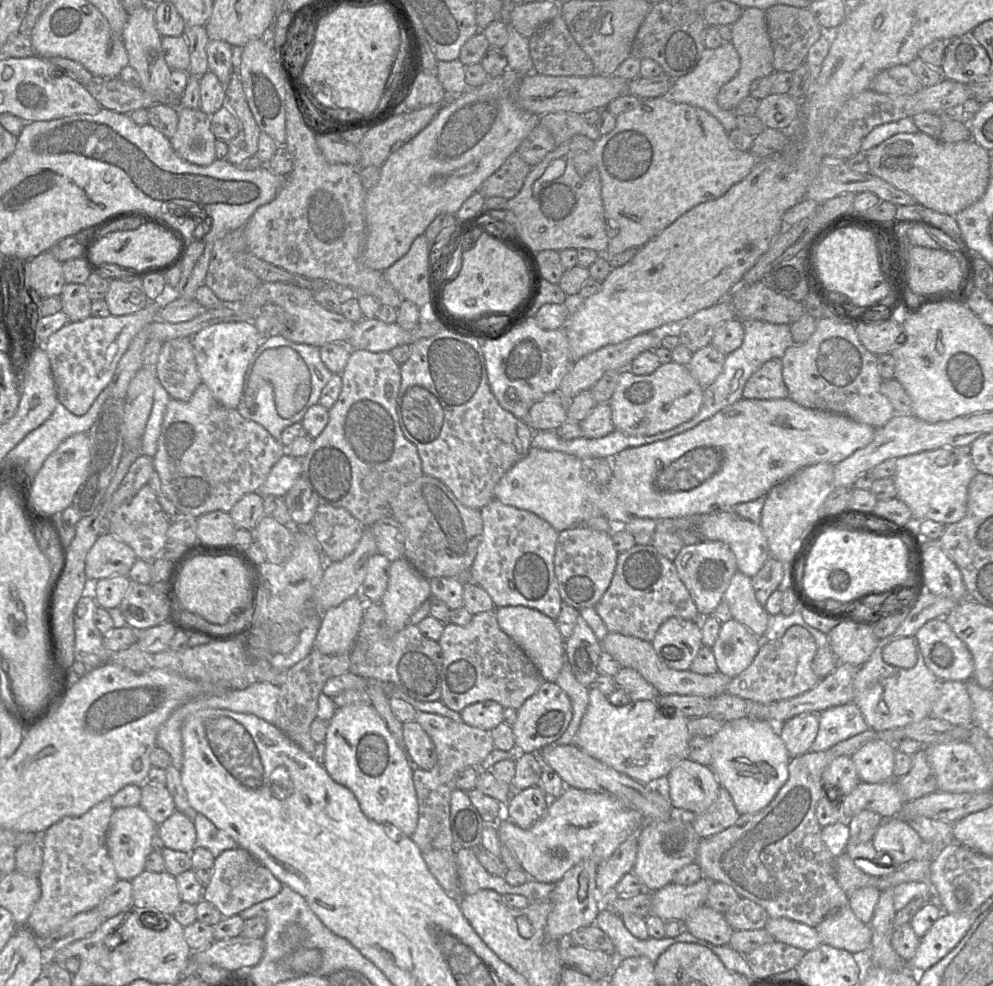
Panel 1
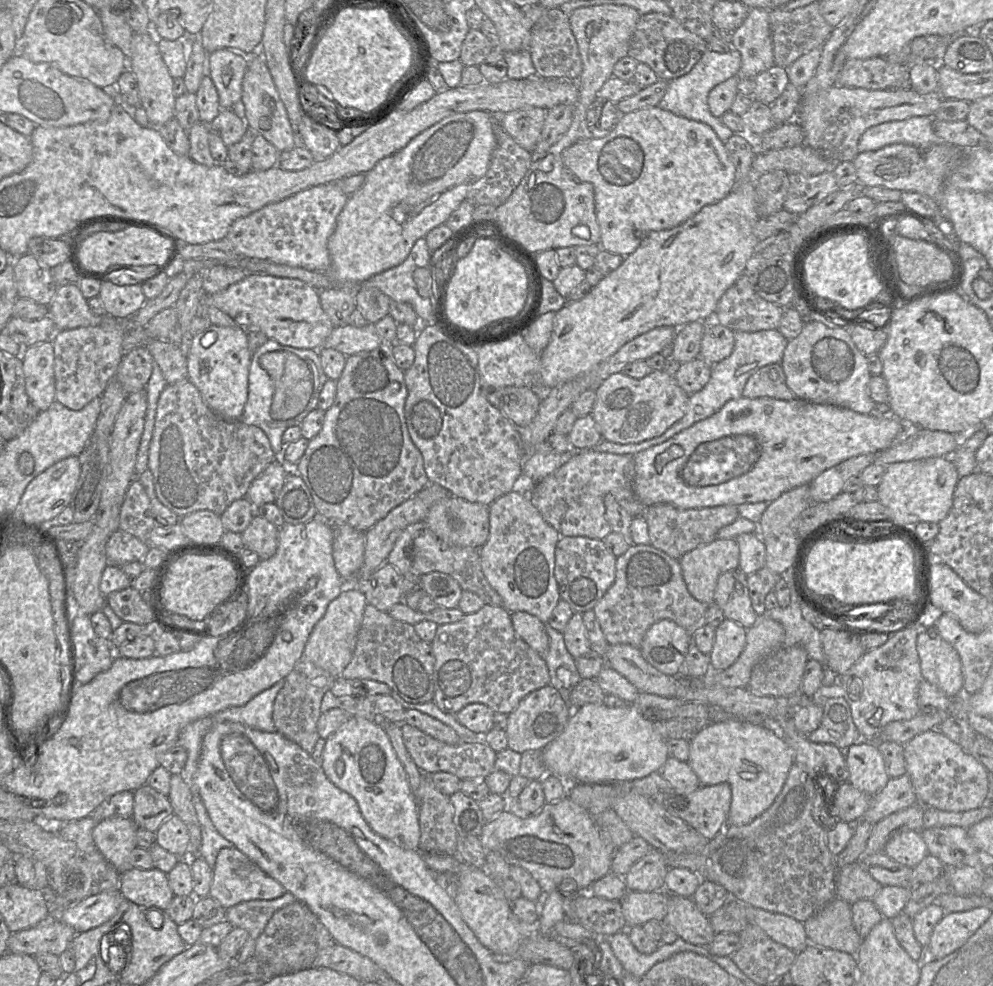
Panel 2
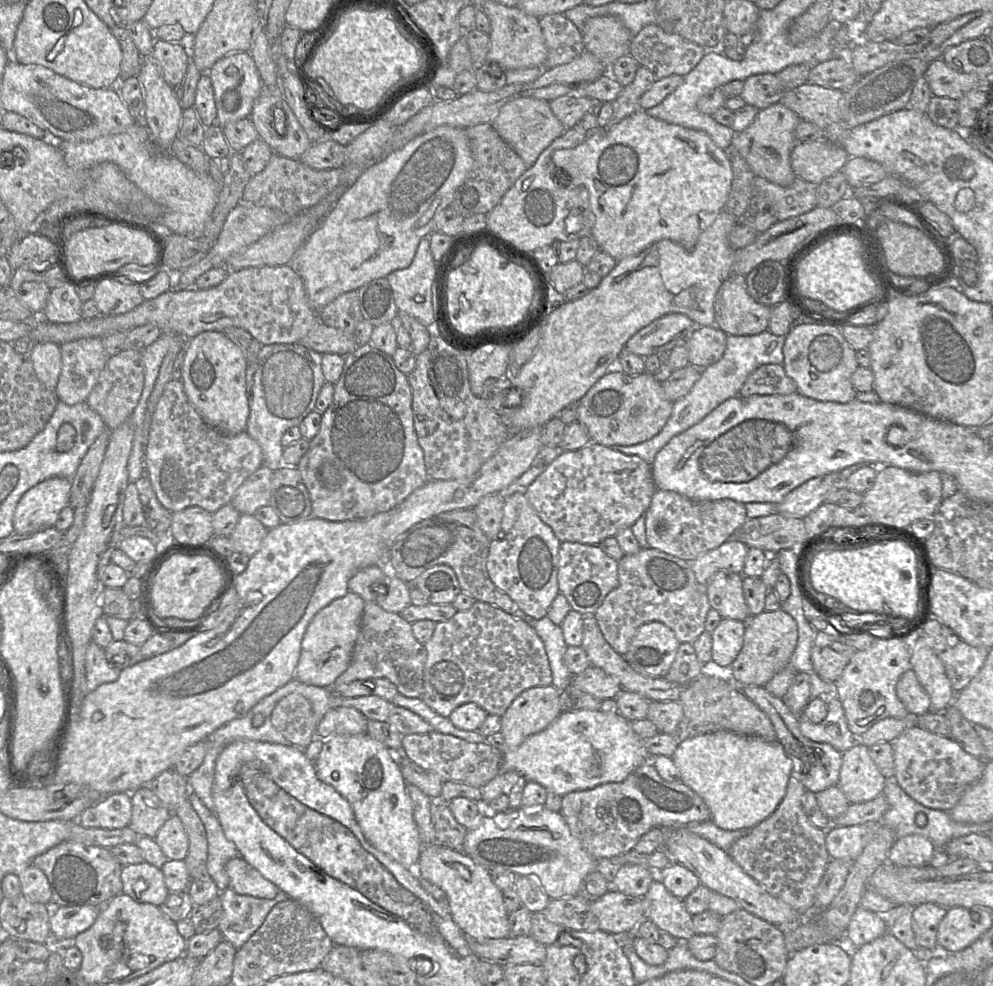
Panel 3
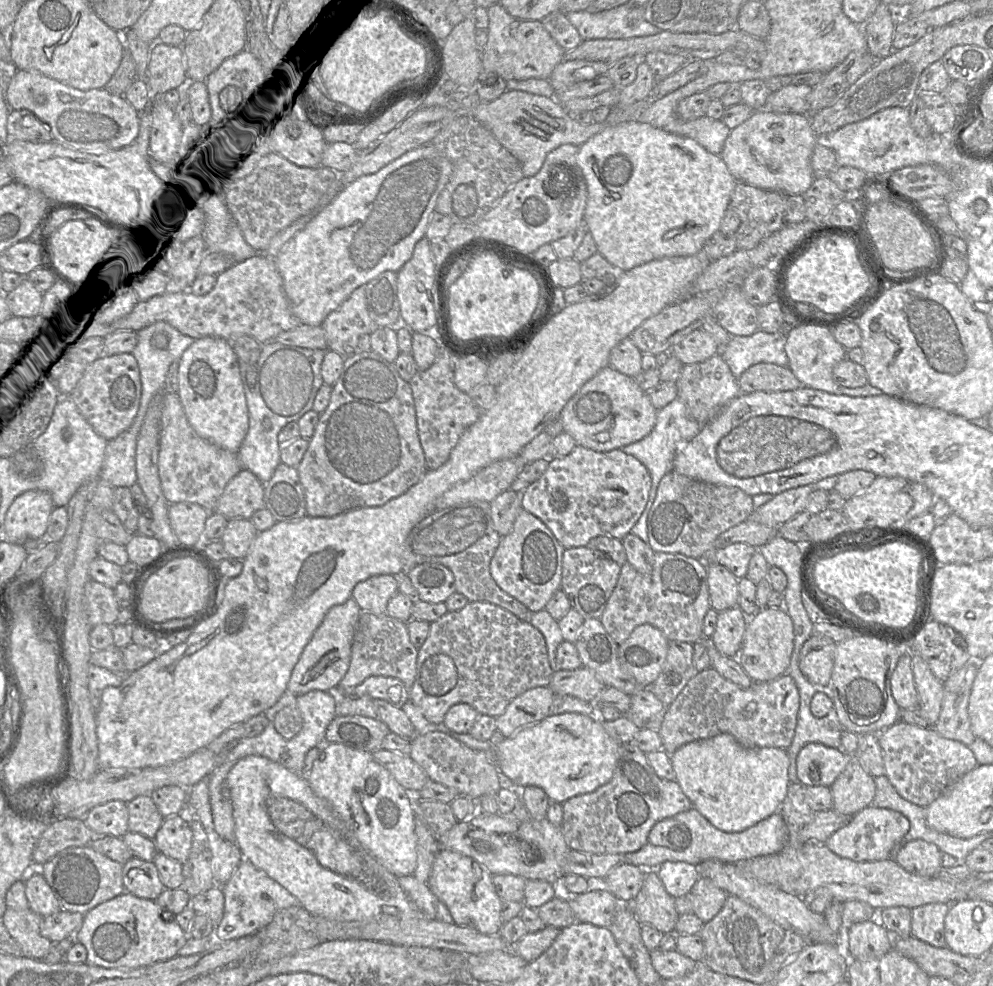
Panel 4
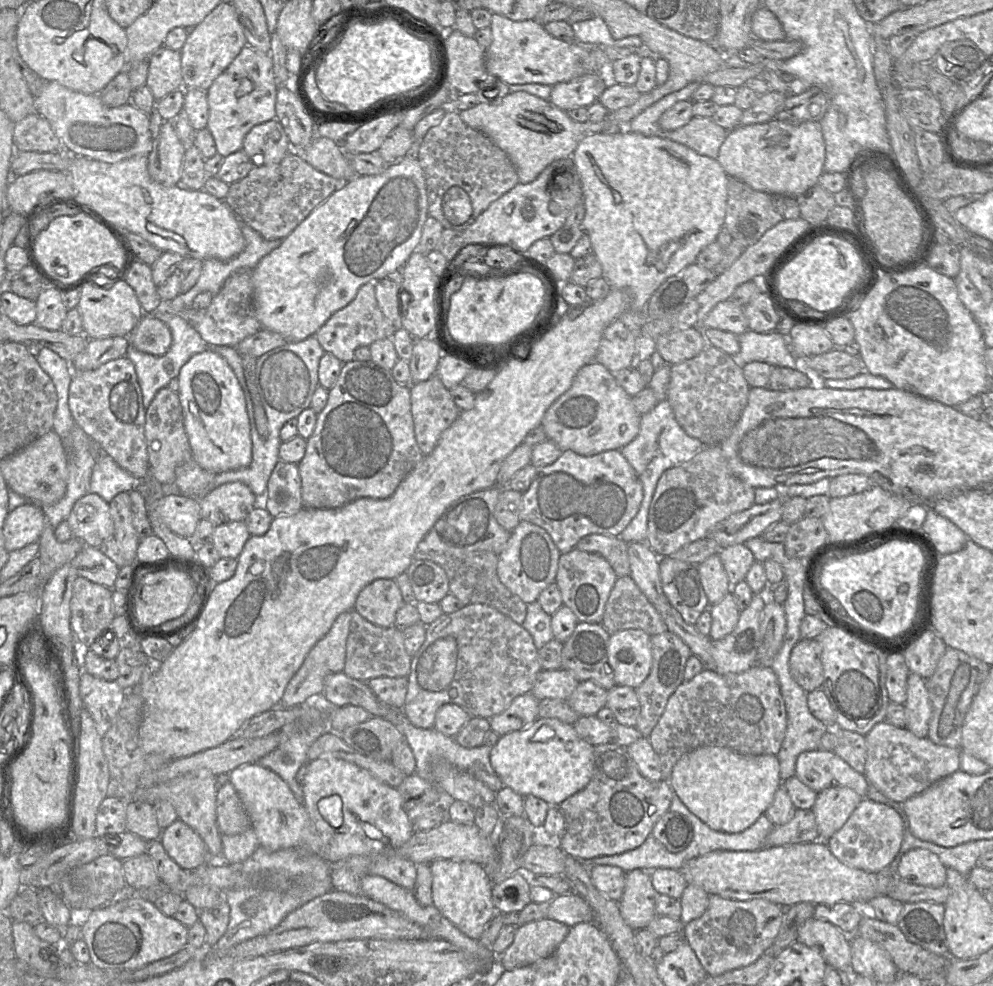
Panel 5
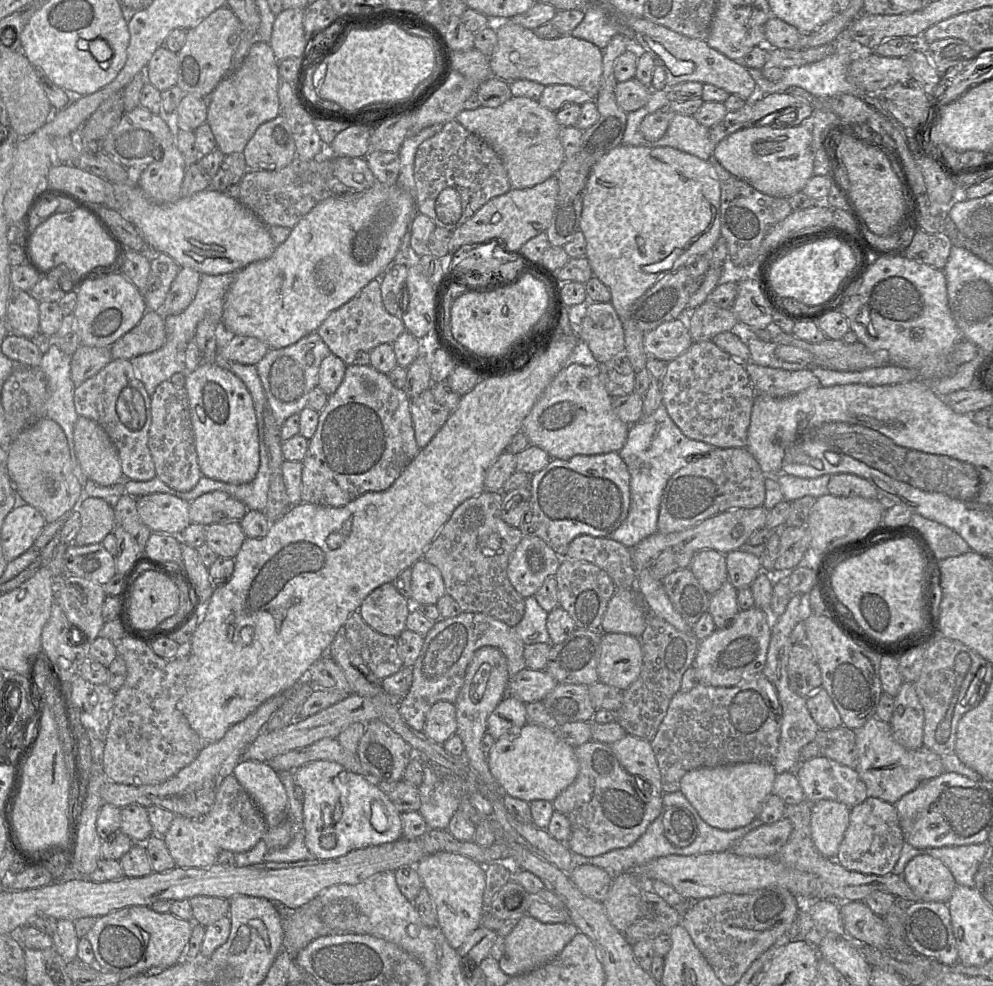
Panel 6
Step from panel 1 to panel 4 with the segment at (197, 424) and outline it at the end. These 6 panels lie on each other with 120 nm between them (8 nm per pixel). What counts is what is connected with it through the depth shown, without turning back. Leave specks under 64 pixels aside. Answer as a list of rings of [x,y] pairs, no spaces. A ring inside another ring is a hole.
[[[164,393],[160,418],[158,473],[163,495],[169,504],[192,502],[209,513],[229,481],[242,470],[238,454],[201,438],[188,422],[177,393]]]

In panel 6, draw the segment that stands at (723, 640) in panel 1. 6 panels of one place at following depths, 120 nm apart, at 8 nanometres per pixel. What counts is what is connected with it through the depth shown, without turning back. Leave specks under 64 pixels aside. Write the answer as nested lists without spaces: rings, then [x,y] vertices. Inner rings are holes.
[[[726,581],[710,596],[707,613],[711,615],[715,629],[726,629],[732,625],[738,612],[737,589]]]

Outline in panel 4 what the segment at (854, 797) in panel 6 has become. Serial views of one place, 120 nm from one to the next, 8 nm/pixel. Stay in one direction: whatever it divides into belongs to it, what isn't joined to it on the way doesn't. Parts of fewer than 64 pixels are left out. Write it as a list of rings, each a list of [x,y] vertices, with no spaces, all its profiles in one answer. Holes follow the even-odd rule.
[[[819,743],[805,745],[796,759],[796,773],[804,786],[830,787],[844,771],[849,757],[841,749]]]

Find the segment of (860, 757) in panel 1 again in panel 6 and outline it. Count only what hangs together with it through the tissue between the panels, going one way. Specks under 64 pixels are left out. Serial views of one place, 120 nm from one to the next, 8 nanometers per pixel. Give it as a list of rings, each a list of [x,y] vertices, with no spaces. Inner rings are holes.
[[[819,800],[811,804],[811,838],[819,853],[835,859],[849,823],[851,809],[833,800]]]

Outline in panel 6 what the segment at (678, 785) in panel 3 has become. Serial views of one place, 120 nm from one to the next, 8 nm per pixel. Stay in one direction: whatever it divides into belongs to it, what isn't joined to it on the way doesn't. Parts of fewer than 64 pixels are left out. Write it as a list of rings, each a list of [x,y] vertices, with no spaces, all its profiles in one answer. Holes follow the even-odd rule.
[[[589,741],[576,747],[575,755],[579,763],[577,777],[552,801],[554,810],[565,815],[570,821],[571,833],[565,844],[571,852],[586,857],[599,856],[614,849],[630,846],[662,813],[662,796],[652,795],[647,782],[627,773],[609,745]]]

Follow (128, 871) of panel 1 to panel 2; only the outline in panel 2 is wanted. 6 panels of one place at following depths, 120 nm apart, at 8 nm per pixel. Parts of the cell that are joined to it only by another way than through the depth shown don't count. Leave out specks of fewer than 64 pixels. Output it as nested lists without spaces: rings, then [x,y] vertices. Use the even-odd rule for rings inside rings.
[[[112,817],[100,821],[92,831],[99,852],[119,874],[133,868],[130,855],[137,847],[137,829],[132,817]]]

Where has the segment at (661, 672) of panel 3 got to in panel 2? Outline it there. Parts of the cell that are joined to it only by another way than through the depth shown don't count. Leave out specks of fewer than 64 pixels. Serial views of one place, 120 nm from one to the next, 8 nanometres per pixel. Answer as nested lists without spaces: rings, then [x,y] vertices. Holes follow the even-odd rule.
[[[663,619],[648,628],[639,649],[644,659],[657,670],[677,676],[692,642],[693,635],[683,627]]]

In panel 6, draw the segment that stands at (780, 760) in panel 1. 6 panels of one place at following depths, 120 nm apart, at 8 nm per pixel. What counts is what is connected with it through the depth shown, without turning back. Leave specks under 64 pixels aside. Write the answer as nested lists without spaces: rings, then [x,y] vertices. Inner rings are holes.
[[[753,762],[714,768],[700,768],[687,772],[681,778],[679,791],[706,824],[719,830],[729,831],[746,826],[757,818],[764,800],[772,793],[776,775],[771,764]]]

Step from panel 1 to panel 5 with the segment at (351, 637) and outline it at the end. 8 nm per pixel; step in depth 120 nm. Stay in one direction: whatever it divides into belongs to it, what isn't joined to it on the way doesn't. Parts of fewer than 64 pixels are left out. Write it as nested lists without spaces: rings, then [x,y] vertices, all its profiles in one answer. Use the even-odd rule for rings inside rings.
[[[351,611],[341,613],[334,621],[329,632],[312,647],[301,667],[288,683],[279,706],[291,708],[306,701],[318,702],[318,699],[322,697],[325,678],[329,674],[344,670],[351,616]]]

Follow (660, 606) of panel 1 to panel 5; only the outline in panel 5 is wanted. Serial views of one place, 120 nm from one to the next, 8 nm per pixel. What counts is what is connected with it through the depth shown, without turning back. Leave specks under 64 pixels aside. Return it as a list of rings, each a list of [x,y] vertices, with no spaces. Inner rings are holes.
[[[669,556],[660,557],[659,571],[664,594],[684,621],[691,625],[696,625],[700,615],[710,607],[697,565]],[[630,575],[617,578],[601,624],[610,633],[640,629],[651,636],[668,631],[661,615]]]

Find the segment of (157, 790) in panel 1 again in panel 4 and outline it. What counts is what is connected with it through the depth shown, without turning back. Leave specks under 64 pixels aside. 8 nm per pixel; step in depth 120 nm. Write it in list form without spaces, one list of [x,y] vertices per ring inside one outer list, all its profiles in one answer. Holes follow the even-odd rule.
[[[151,795],[135,797],[127,803],[127,808],[128,831],[154,840],[165,818],[159,812]]]

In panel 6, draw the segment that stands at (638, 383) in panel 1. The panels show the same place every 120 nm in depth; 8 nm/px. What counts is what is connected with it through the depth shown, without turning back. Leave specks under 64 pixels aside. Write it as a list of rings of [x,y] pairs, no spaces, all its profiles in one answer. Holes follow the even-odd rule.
[[[568,363],[548,385],[532,411],[523,420],[522,430],[530,445],[546,451],[552,459],[568,460],[575,455],[600,455],[619,452],[628,438],[630,425],[622,421],[612,408],[612,397],[607,392],[598,364],[583,366]]]

